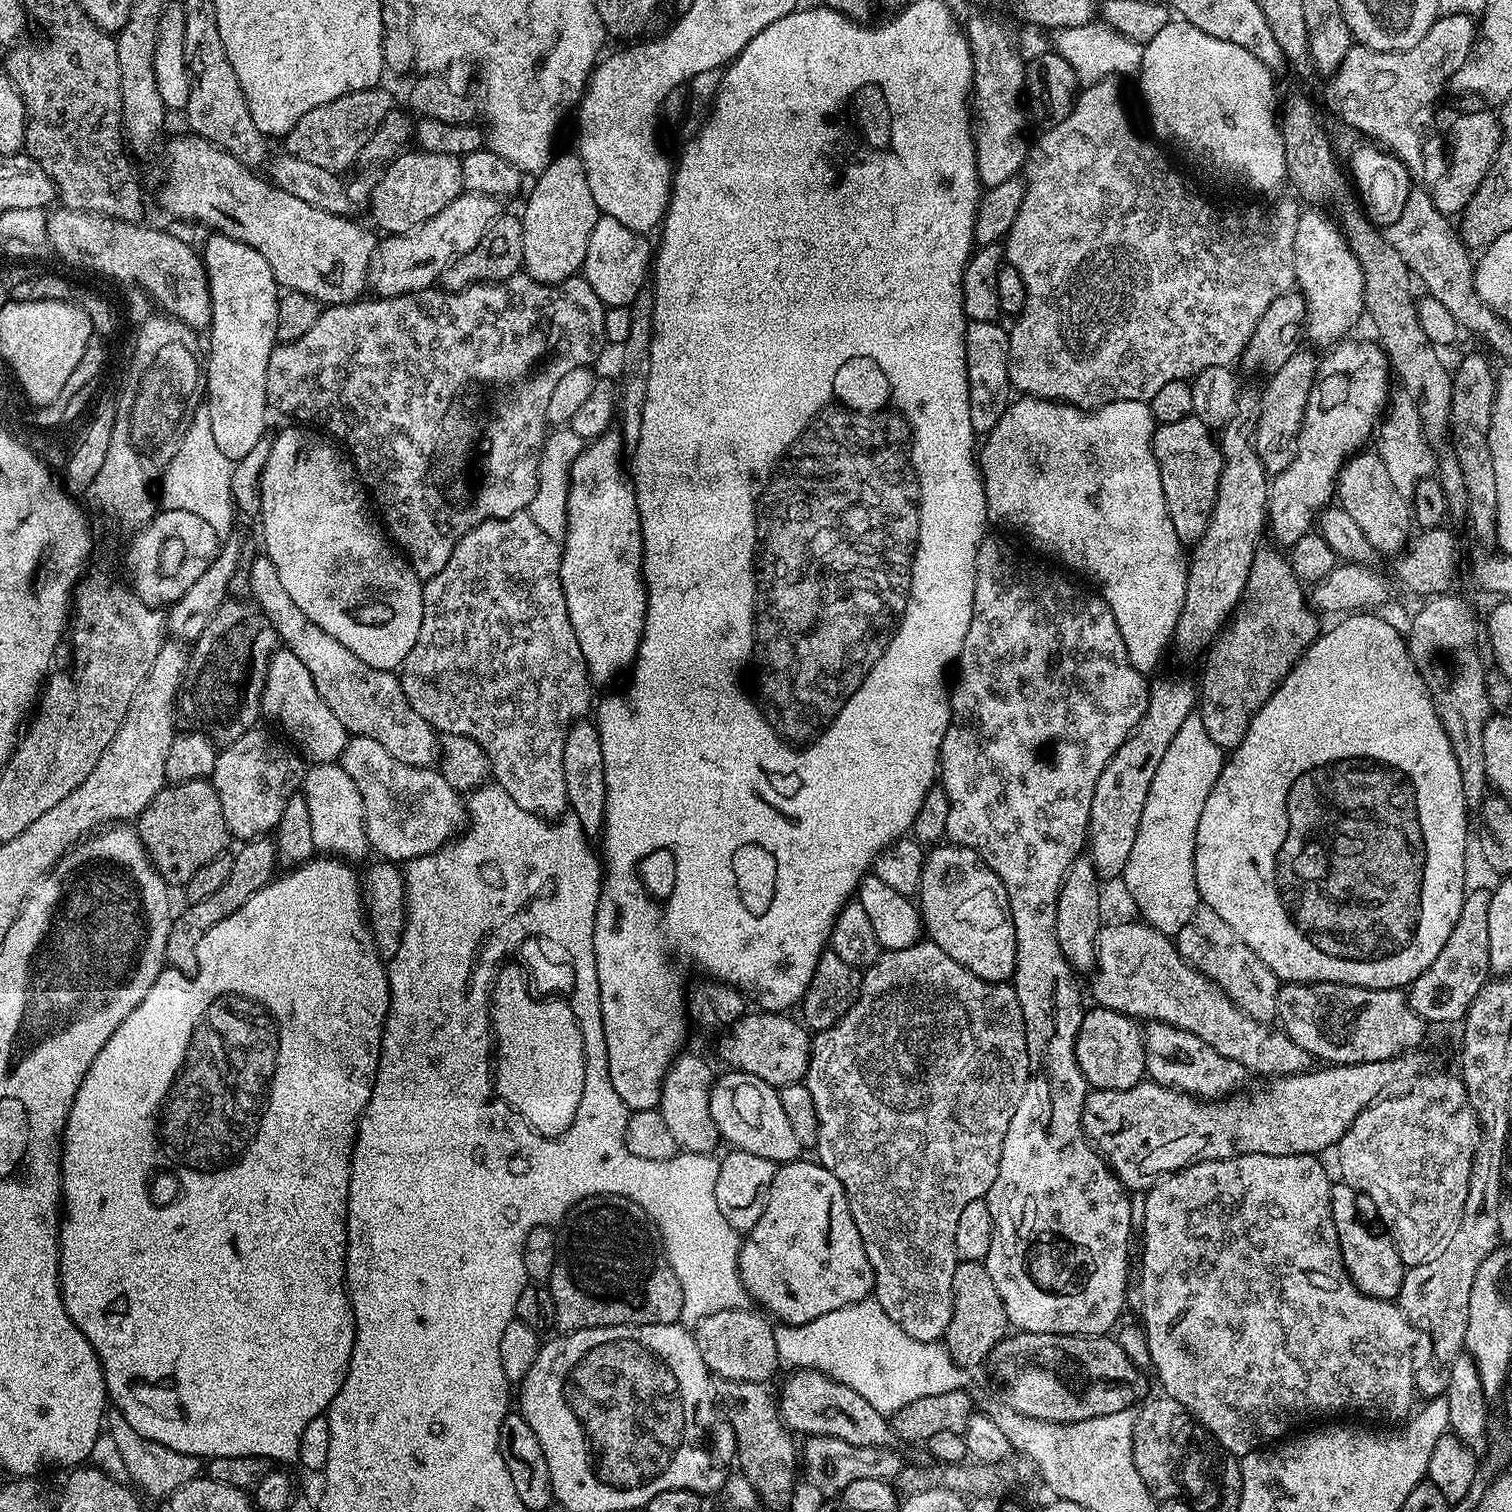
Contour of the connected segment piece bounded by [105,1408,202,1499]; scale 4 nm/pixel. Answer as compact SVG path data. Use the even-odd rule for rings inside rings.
M109 1409L105 1417L106 1432L114 1440L119 1453L124 1458L127 1477L134 1480L146 1493L154 1498L168 1498L182 1485L192 1481L202 1470L201 1459L197 1456L182 1454L170 1450L152 1439L142 1438L140 1434L123 1418L120 1411Z

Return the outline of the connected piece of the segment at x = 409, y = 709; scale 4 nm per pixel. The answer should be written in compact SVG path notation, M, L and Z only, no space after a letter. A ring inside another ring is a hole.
M259 554L252 560L249 580L251 599L260 605L266 618L270 618L279 643L292 651L306 669L310 670L310 677L313 678L318 694L322 696L323 702L326 702L349 734L374 738L374 742L386 746L386 750L390 750L390 754L394 754L398 762L406 762L412 768L427 768L437 763L438 733L428 725L426 718L422 718L422 714L418 714L418 710L414 710L414 706L410 706L400 685L399 675L395 671L387 672L378 670L374 666L366 666L366 662L362 662L362 658L357 658L355 654L350 654L350 650L346 650L342 642L330 638L330 634L326 634L322 626L314 626L314 622L310 622L310 618L306 618L306 614L302 614L302 610L298 610L298 606L294 606L293 599L286 594L274 562L268 555Z

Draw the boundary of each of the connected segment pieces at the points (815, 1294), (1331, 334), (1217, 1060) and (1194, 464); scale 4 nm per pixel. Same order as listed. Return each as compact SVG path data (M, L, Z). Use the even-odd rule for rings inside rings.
M807 1158L777 1167L762 1218L758 1218L758 1226L743 1237L738 1270L749 1297L755 1303L757 1300L769 1317L777 1316L780 1324L814 1322L814 1318L822 1318L822 1314L830 1314L830 1310L842 1310L859 1300L869 1299L874 1292L874 1270L870 1258L866 1258L866 1246L862 1246L858 1226L854 1226L842 1182L838 1182L830 1170L818 1162L811 1164Z
M1323 211L1301 213L1294 234L1294 270L1295 285L1306 306L1305 337L1325 348L1345 339L1360 316L1363 317L1365 282L1357 256L1350 250L1336 222Z
M1157 1020L1145 1023L1144 1034L1144 1067L1151 1083L1164 1088L1176 1088L1190 1096L1209 1102L1227 1098L1237 1091L1236 1088L1246 1077L1246 1069L1238 1062L1228 1060L1214 1046L1206 1046L1202 1038L1190 1034L1181 1028L1163 1024Z
M1195 414L1179 422L1157 424L1152 433L1152 453L1162 474L1162 494L1166 494L1168 517L1174 522L1174 534L1178 534L1180 543L1185 546L1195 546L1202 534L1206 534L1218 494L1224 456L1212 436L1210 429Z

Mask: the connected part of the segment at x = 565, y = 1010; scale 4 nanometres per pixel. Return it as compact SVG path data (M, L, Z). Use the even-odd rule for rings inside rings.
M508 962L496 975L490 1015L494 1037L494 1092L540 1136L558 1137L574 1122L584 1089L584 1039L578 1030L574 1010L568 1002L545 1002L530 991L519 963Z

